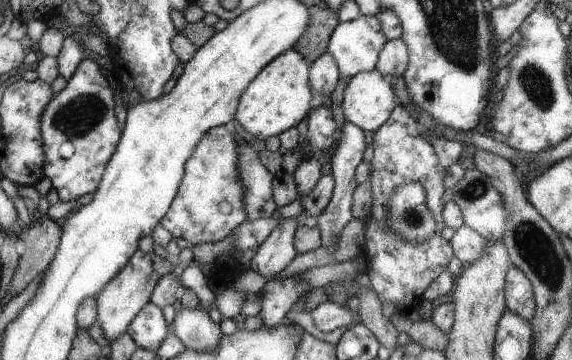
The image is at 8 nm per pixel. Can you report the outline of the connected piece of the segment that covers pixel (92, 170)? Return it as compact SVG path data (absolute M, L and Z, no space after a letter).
M85 57L82 59L75 73L67 80L66 87L60 93L56 93L38 114L37 125L43 150L43 176L52 183L59 201L68 202L84 194L92 194L103 178L108 159L111 159L112 153L115 153L121 133L118 131L116 117L114 117L112 91L108 89L106 79L102 77L100 69L92 63L92 60Z

